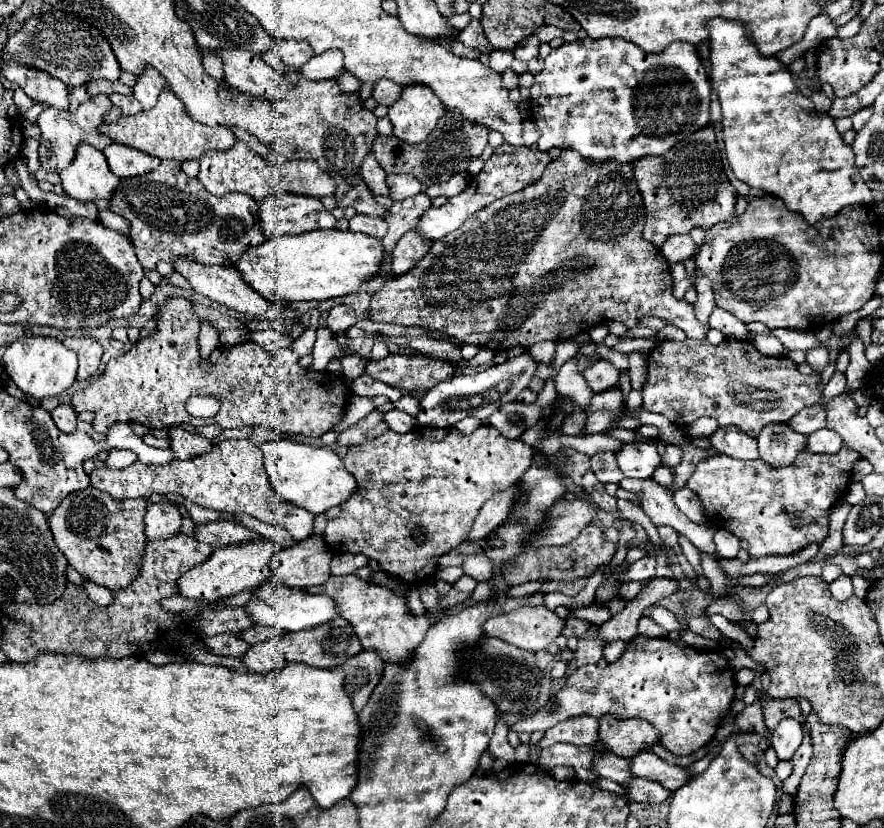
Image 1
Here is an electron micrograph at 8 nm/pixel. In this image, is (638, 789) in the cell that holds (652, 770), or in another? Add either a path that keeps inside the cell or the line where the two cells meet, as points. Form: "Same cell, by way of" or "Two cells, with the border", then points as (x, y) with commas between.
Two cells, with the border (633, 778), (637, 777), (647, 779), (653, 782), (658, 782), (661, 786), (663, 786), (663, 788), (670, 790), (671, 794)

